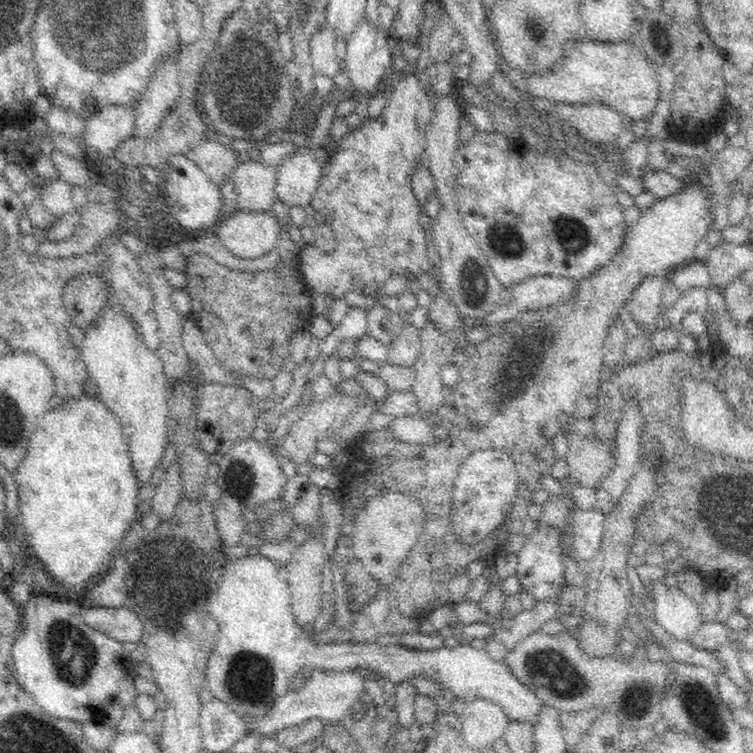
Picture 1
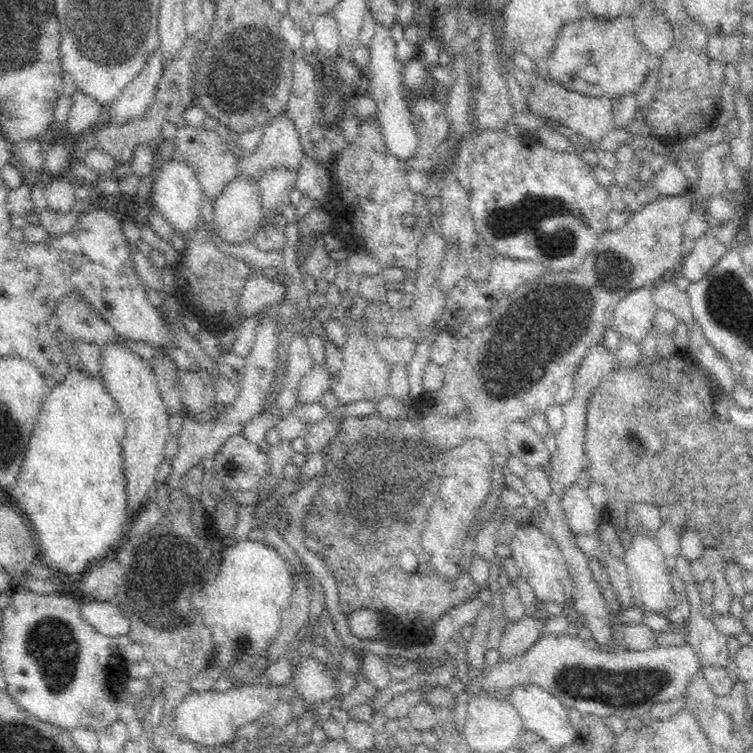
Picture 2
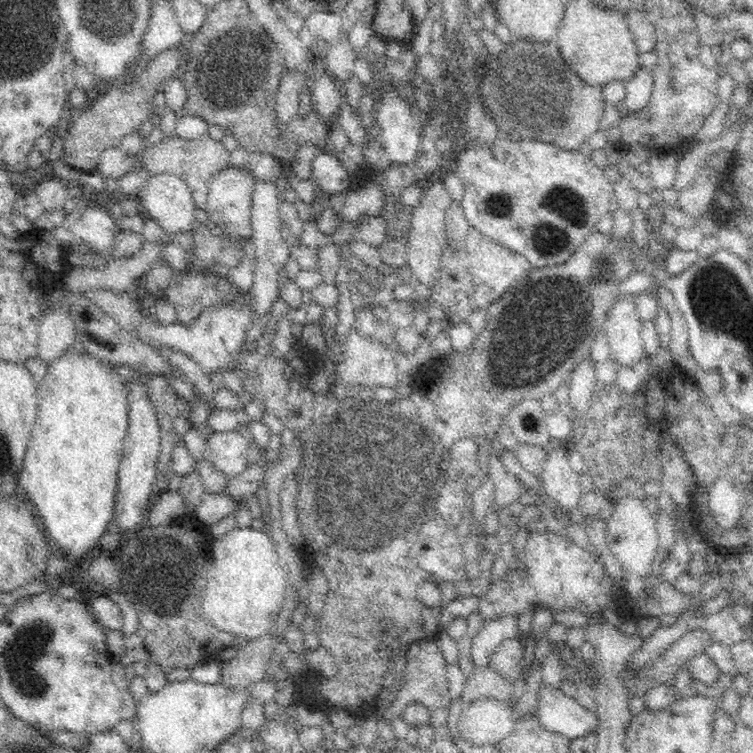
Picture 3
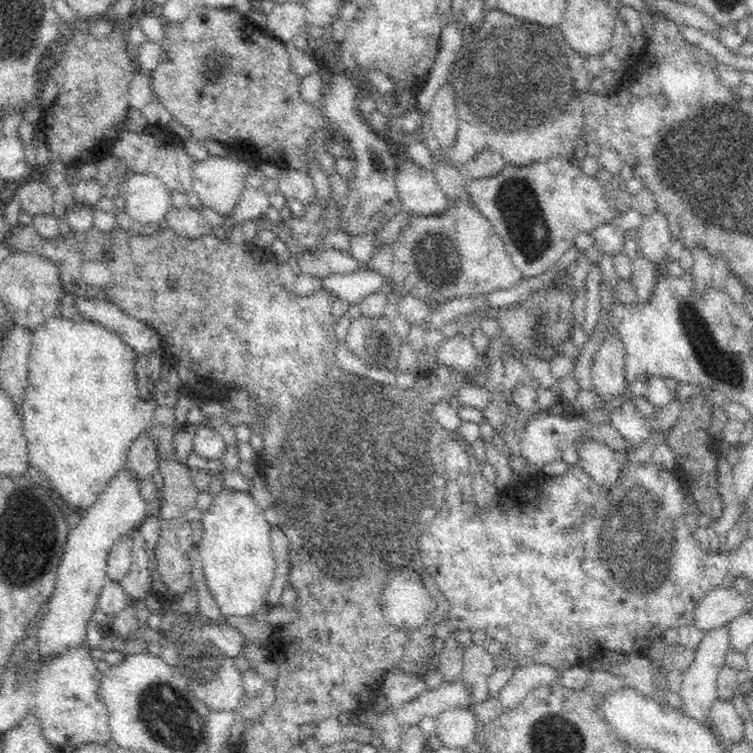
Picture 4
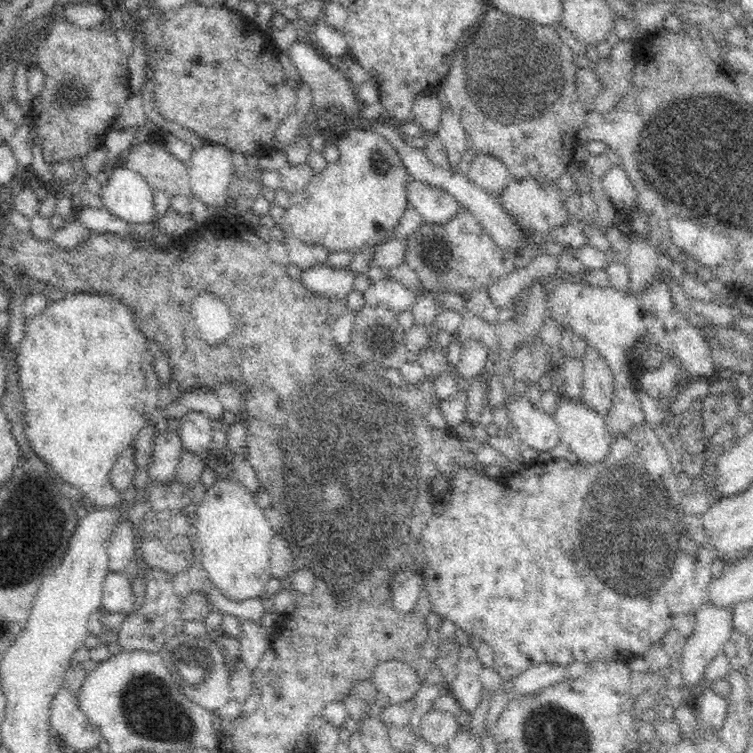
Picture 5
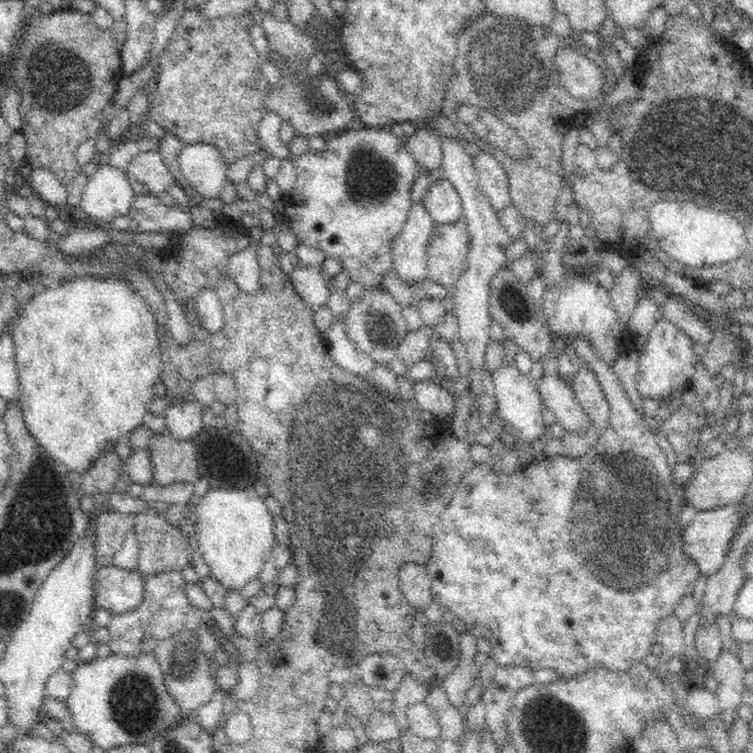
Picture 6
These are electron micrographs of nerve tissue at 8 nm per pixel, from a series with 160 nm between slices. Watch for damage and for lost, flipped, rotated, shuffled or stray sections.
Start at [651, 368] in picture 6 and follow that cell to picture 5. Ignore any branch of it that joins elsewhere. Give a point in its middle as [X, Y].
[659, 383]

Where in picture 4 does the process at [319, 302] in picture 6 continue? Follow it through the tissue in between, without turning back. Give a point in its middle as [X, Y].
[351, 288]

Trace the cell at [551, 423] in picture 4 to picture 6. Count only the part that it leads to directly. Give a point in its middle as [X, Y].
[518, 403]

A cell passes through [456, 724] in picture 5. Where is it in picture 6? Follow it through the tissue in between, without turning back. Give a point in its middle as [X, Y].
[423, 721]

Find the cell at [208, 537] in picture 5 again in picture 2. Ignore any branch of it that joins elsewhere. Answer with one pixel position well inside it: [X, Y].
[244, 606]

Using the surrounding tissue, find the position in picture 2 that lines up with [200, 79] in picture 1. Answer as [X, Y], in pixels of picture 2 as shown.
[207, 69]

